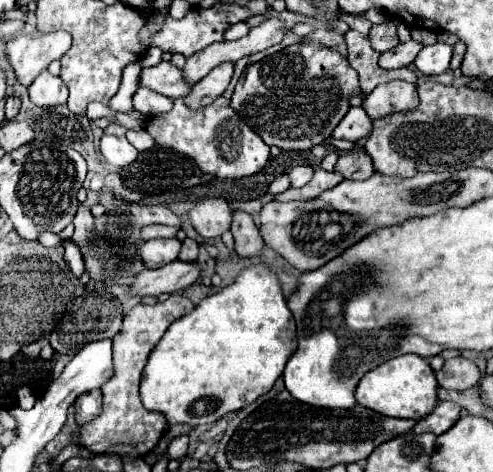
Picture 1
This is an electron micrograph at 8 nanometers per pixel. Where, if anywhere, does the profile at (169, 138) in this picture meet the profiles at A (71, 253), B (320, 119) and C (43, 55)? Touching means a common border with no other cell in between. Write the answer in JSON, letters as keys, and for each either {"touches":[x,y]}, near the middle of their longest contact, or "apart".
{"A":"apart","B":{"touches":[248,124]},"C":"apart"}

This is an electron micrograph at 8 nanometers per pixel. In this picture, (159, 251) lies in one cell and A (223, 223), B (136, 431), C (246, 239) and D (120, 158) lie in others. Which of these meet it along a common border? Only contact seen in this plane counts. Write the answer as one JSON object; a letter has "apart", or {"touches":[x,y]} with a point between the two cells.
{"A":"apart","B":"apart","C":"apart","D":"apart"}

